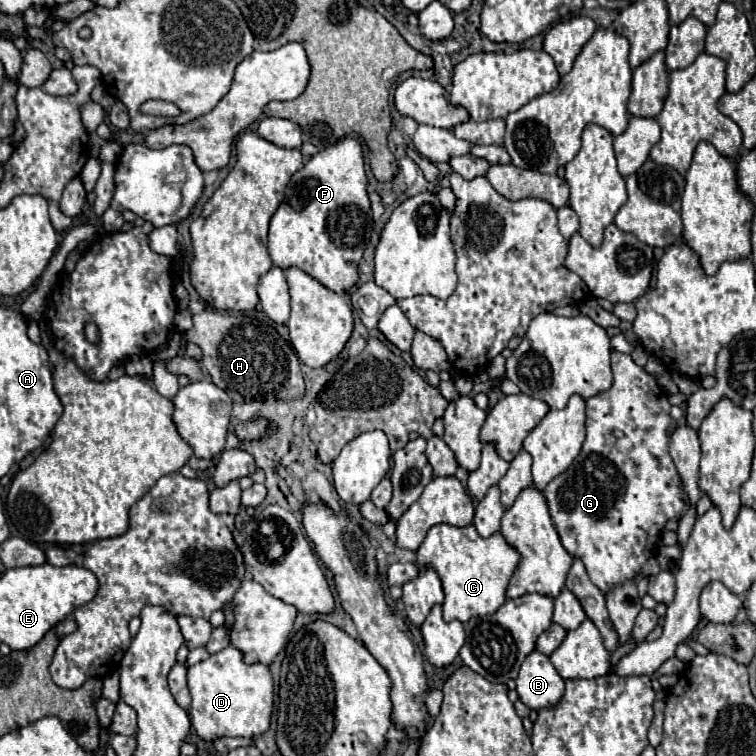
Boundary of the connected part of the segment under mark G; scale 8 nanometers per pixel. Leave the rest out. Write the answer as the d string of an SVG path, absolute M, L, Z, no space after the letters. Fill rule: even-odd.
M612 353L612 373L614 373L614 383L612 387L606 391L606 393L600 393L596 397L590 397L586 401L586 441L582 445L582 451L578 453L578 457L574 459L574 463L564 471L560 473L556 479L552 479L546 489L542 491L544 497L546 497L546 503L548 503L548 509L550 509L550 517L554 521L554 527L560 535L560 541L564 545L564 549L572 555L572 557L578 557L586 571L588 571L588 577L590 581L606 595L610 589L614 589L616 585L622 585L622 581L636 581L638 575L642 573L642 567L644 563L656 555L656 549L658 549L658 541L664 525L670 521L670 519L680 519L680 515L684 515L686 511L686 505L682 501L682 491L680 491L680 485L678 485L678 471L674 467L674 461L668 453L668 443L670 443L670 437L668 437L668 425L670 425L670 403L668 403L668 395L666 391L656 383L656 379L652 375L648 375L642 367L638 367L630 355L626 353Z

